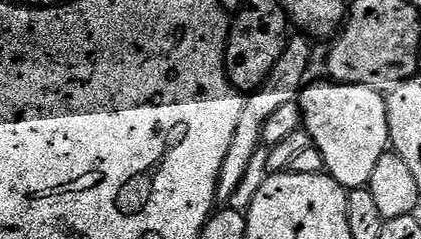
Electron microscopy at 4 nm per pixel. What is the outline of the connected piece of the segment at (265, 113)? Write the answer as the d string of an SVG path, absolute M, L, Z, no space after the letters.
M297 36L301 38L290 37L285 43L285 51L283 56L279 56L279 60L275 60L275 68L271 68L271 72L267 76L267 80L258 90L252 91L245 98L243 104L243 112L239 112L239 124L235 128L235 136L231 136L231 148L227 148L227 156L223 156L223 168L219 168L219 180L217 181L217 202L225 204L228 198L233 198L237 194L237 189L245 182L245 177L249 174L249 165L253 162L253 157L257 154L257 149L262 149L263 143L261 136L263 134L263 124L271 118L271 115L279 108L283 108L283 104L294 101L297 95L301 93L306 85L307 77L305 73L309 70L309 57L312 56L313 50L309 47L310 39L305 36Z

